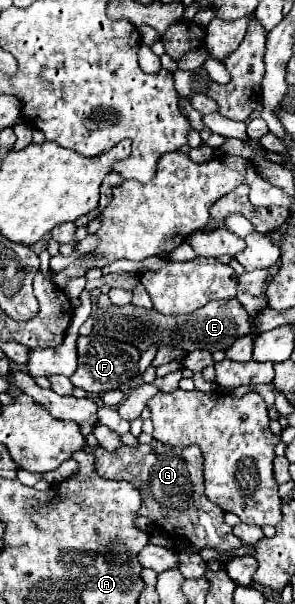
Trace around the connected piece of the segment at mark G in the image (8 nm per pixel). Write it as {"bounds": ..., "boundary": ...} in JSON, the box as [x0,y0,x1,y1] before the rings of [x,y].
{"bounds":[86,440,242,552],"boundary":[[[158,440],[138,446],[120,446],[114,452],[102,446],[86,446],[96,462],[94,470],[98,476],[108,480],[128,480],[140,494],[142,504],[138,516],[152,520],[172,538],[186,540],[194,552],[210,546],[218,552],[240,548],[242,542],[232,534],[232,528],[224,522],[224,512],[204,496],[204,476],[202,476],[202,452],[198,446],[174,448]]]}

